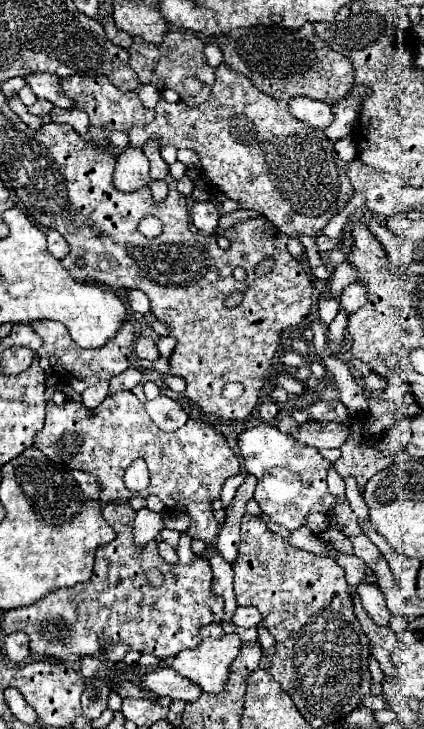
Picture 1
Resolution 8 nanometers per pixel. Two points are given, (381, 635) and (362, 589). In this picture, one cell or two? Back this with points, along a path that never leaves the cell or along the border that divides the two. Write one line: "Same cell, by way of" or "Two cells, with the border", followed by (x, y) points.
Two cells, with the border (355, 587), (364, 610), (368, 612), (368, 616), (378, 626), (388, 625)

